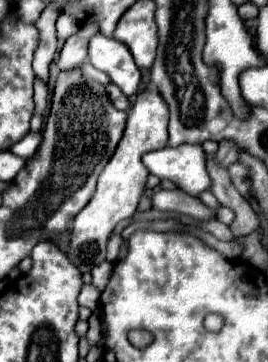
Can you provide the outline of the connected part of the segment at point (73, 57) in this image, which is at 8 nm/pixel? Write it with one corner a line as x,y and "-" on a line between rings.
82,24
80,30
66,40
66,44
60,52
60,58
58,58
58,68
64,70
64,72
80,68
82,62
86,60
86,56
88,56
88,40
96,32
98,32
98,26

